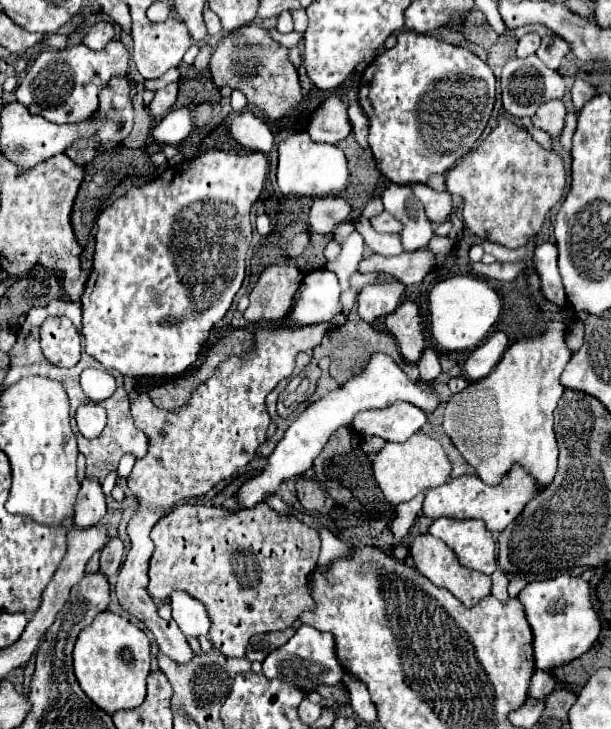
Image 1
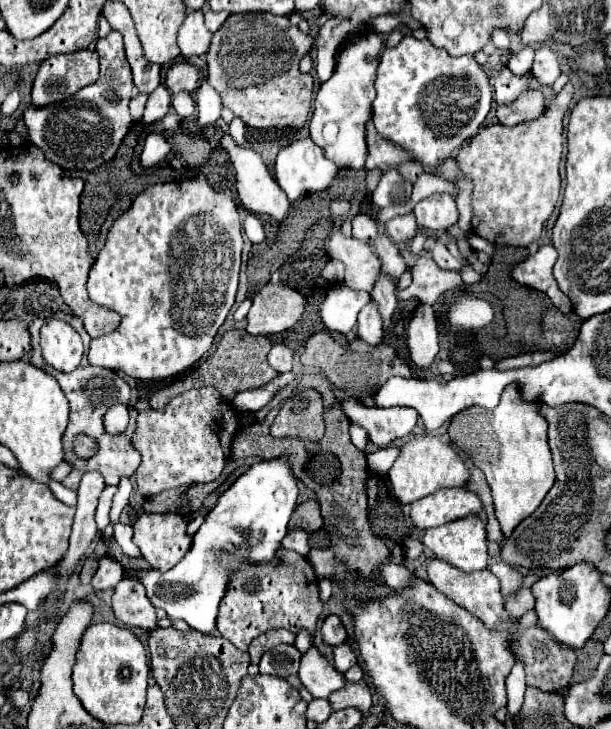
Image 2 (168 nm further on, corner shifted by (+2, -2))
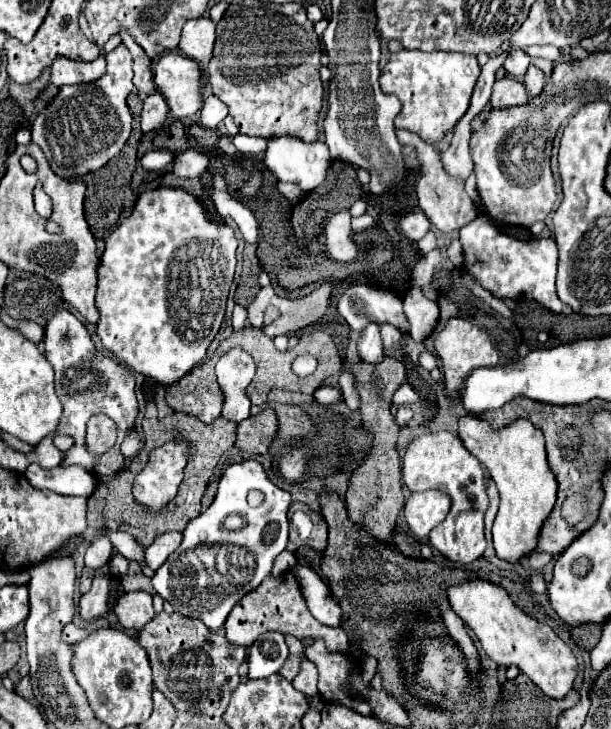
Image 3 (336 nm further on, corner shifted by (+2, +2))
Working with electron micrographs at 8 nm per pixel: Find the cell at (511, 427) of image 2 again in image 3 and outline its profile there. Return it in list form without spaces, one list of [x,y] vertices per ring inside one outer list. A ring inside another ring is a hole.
[[[464,416],[458,420],[458,438],[462,440],[464,448],[472,456],[476,456],[480,464],[488,470],[488,474],[492,476],[500,492],[500,508],[492,526],[496,554],[508,562],[522,560],[528,552],[534,550],[536,536],[556,502],[556,476],[550,472],[550,466],[546,460],[546,446],[544,446],[542,430],[530,424],[530,420],[514,420],[514,424],[494,428],[488,420],[482,420],[478,416]]]

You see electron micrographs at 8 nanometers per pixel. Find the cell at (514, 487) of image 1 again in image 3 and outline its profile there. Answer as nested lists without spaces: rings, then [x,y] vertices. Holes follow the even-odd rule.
[[[426,490],[410,494],[404,504],[404,516],[410,530],[426,538],[434,526],[438,526],[450,510],[450,496],[440,490]]]

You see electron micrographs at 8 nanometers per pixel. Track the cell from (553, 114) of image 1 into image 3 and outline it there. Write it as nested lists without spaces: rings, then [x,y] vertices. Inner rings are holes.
[[[510,76],[502,78],[502,80],[496,80],[494,84],[494,90],[492,90],[492,98],[490,98],[490,104],[492,108],[498,108],[498,110],[504,110],[504,108],[514,108],[514,106],[522,106],[522,104],[528,104],[532,98],[530,94],[526,92],[526,86],[520,82],[520,80],[514,80]]]

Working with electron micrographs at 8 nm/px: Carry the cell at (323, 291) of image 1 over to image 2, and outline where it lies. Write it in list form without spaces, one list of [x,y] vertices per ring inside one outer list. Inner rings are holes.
[[[336,284],[328,290],[322,306],[320,316],[328,330],[348,334],[356,326],[358,312],[370,302],[368,292],[358,292],[348,288],[346,284]]]

